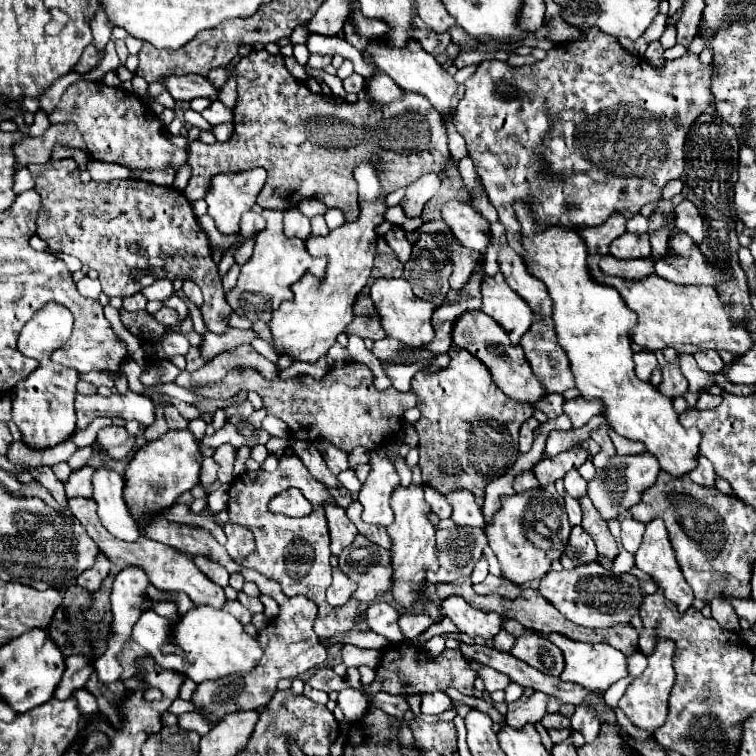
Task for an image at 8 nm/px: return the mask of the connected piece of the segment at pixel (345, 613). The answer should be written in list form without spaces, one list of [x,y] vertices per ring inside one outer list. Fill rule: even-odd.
[[[283,455],[279,459],[279,469],[275,473],[267,473],[267,471],[259,469],[259,471],[245,471],[241,477],[237,477],[231,483],[229,505],[227,505],[229,519],[233,523],[239,523],[239,525],[247,527],[255,535],[257,547],[255,547],[255,551],[251,555],[247,555],[243,559],[243,567],[251,567],[251,569],[263,573],[265,577],[277,581],[285,595],[305,595],[311,601],[315,601],[317,607],[319,607],[319,631],[317,631],[319,637],[333,637],[337,633],[351,631],[353,625],[355,625],[355,617],[357,617],[357,601],[355,599],[351,599],[343,607],[329,607],[329,603],[325,603],[325,591],[327,591],[327,587],[331,583],[331,565],[329,565],[331,551],[329,551],[329,527],[327,527],[327,517],[325,517],[325,505],[331,503],[331,501],[333,501],[331,493],[309,475],[309,469],[303,465],[301,459],[297,459],[297,455],[293,455],[293,457]],[[289,487],[298,488],[306,499],[311,502],[313,513],[309,517],[293,519],[293,517],[287,517],[287,515],[277,515],[277,513],[269,511],[269,501],[275,495],[279,495],[281,491],[289,489]]]

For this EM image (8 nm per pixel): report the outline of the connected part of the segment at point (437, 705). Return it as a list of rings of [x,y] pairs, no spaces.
[[[441,691],[422,695],[420,710],[427,715],[438,715],[453,709],[451,699]]]

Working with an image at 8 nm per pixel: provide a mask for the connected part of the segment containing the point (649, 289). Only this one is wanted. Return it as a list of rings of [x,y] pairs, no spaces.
[[[611,215],[603,225],[579,229],[581,239],[587,245],[589,257],[587,267],[591,277],[601,283],[615,287],[627,307],[637,313],[637,325],[629,331],[629,337],[641,345],[643,349],[665,349],[673,347],[677,353],[697,353],[697,351],[729,351],[733,355],[743,355],[753,345],[753,333],[745,329],[745,325],[733,325],[729,321],[727,311],[713,287],[695,287],[695,285],[677,285],[671,281],[661,279],[659,275],[647,275],[641,281],[635,279],[621,279],[621,277],[607,277],[599,271],[599,261],[609,255],[609,246],[613,239],[625,233],[625,217]]]

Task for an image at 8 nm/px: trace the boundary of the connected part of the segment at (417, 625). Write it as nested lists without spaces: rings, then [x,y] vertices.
[[[403,613],[399,617],[399,629],[401,633],[407,637],[407,639],[413,639],[413,635],[419,635],[423,633],[423,627],[429,627],[433,623],[439,623],[439,621],[433,621],[429,615],[411,615],[411,613]]]

